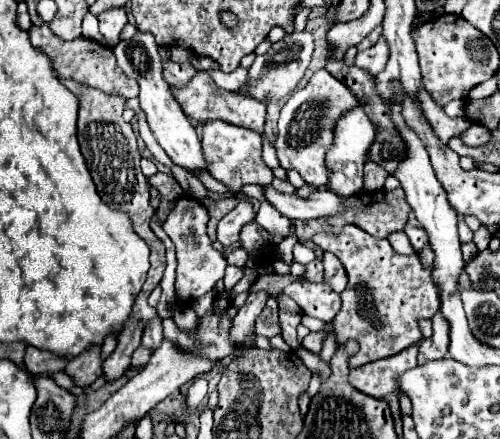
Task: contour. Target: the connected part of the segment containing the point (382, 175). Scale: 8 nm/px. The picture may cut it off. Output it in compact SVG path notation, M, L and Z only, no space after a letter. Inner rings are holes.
M368 161L364 167L364 191L366 193L380 191L384 187L386 177L388 177L386 169L380 169L380 165L376 165L374 161Z

